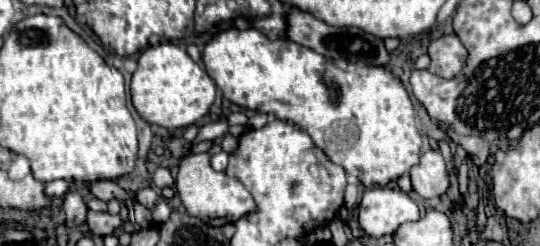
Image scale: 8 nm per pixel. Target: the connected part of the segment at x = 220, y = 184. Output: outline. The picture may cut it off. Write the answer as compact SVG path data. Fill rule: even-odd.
M208 152L186 154L180 160L176 188L178 188L178 196L180 196L182 204L186 206L188 214L200 218L202 222L214 224L214 226L236 222L244 214L250 214L256 210L254 198L250 196L250 192L244 188L244 184L240 180L236 180L234 176L228 176L226 172L216 172L210 166L210 154ZM220 220L228 220L228 222L220 222Z

